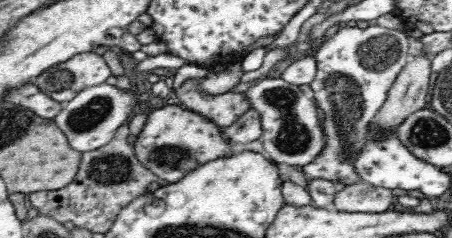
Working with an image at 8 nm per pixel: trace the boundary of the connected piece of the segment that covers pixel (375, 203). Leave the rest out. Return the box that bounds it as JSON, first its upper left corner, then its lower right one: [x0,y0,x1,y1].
[335,181,393,214]

